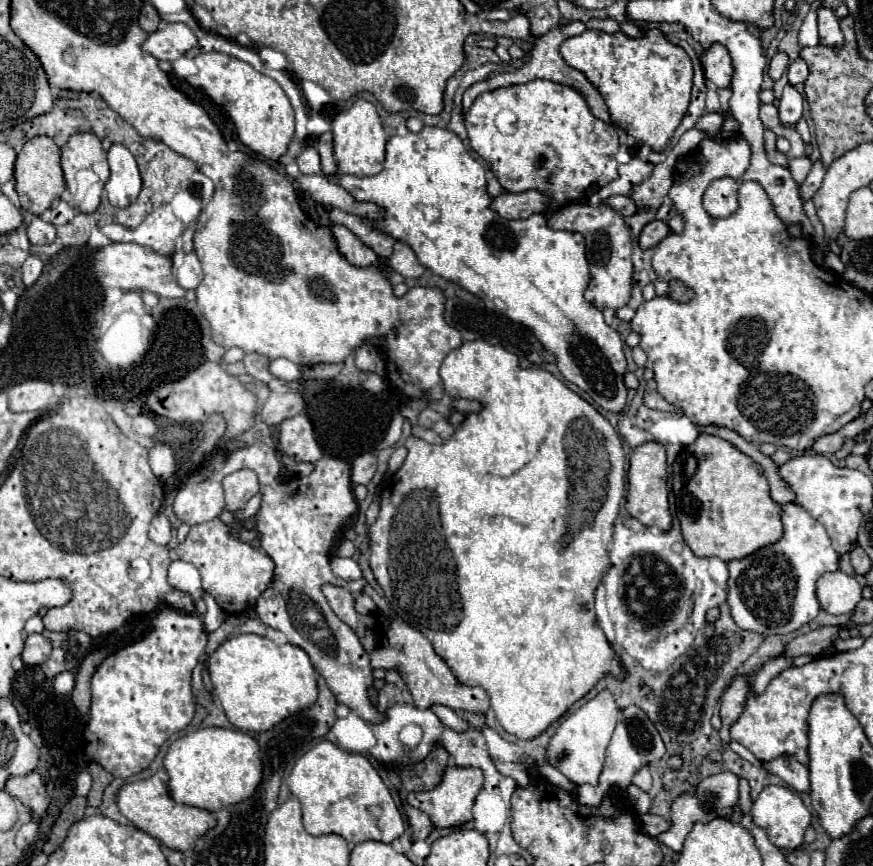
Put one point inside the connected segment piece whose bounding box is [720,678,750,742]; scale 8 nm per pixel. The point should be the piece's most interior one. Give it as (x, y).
(732, 700)

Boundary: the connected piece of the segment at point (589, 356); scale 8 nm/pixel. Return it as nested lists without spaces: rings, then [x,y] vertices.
[[[424,126],[418,134],[408,132],[404,136],[392,136],[386,144],[384,170],[376,176],[336,176],[336,182],[344,184],[356,200],[376,200],[376,204],[386,210],[384,220],[380,220],[380,224],[370,222],[372,226],[396,240],[408,240],[408,244],[416,248],[420,264],[480,296],[486,308],[506,314],[510,320],[530,328],[540,344],[554,354],[556,366],[568,382],[590,394],[590,398],[604,410],[622,412],[626,404],[626,386],[622,380],[626,358],[622,352],[622,338],[604,322],[602,312],[584,300],[590,274],[582,234],[552,230],[546,224],[544,214],[532,214],[526,220],[506,220],[498,216],[490,208],[492,198],[486,192],[486,170],[482,164],[470,156],[454,132],[436,126]]]

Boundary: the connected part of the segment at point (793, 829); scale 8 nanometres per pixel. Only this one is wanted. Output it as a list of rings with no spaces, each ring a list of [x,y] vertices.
[[[768,786],[764,788],[758,798],[752,804],[752,820],[756,826],[764,828],[764,832],[768,834],[770,842],[778,848],[786,848],[786,850],[794,850],[804,842],[804,830],[810,826],[810,812],[808,808],[802,804],[800,796],[784,786]]]

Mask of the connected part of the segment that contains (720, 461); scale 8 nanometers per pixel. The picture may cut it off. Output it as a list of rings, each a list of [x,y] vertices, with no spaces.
[[[700,434],[696,442],[686,448],[672,468],[672,490],[676,496],[676,516],[680,520],[684,542],[700,558],[718,556],[724,562],[740,560],[782,538],[784,530],[780,520],[780,504],[770,498],[768,480],[762,466],[718,436]]]

